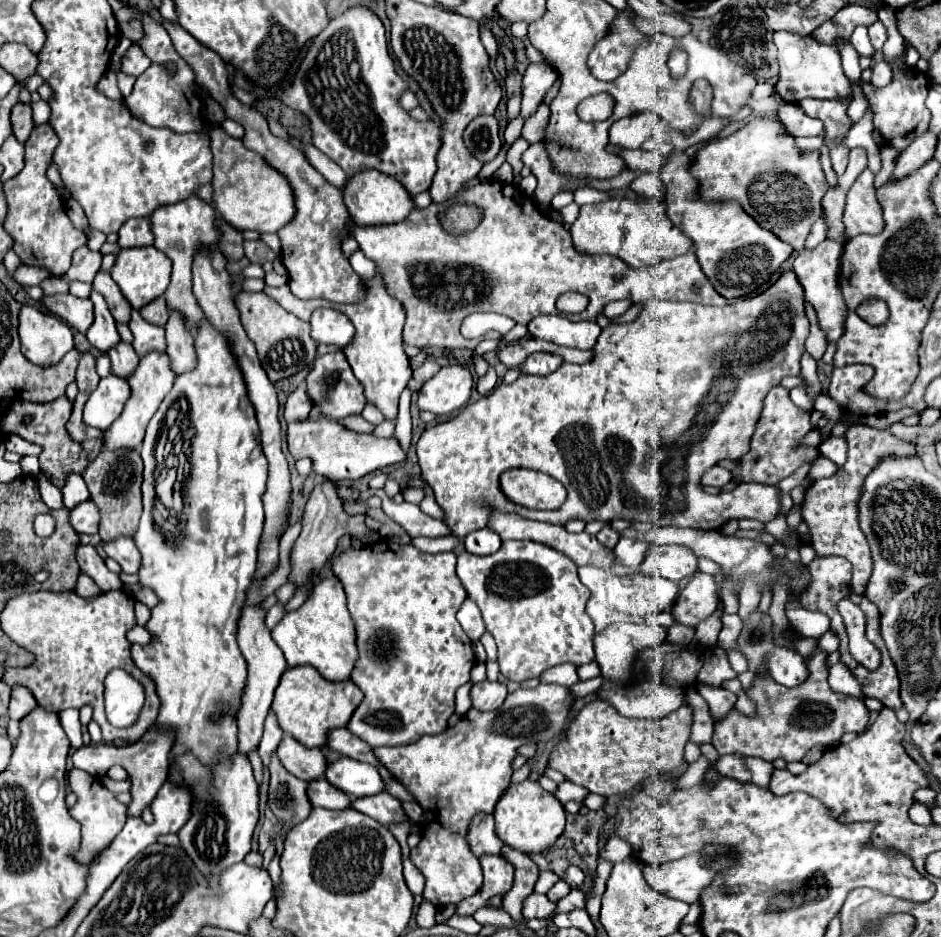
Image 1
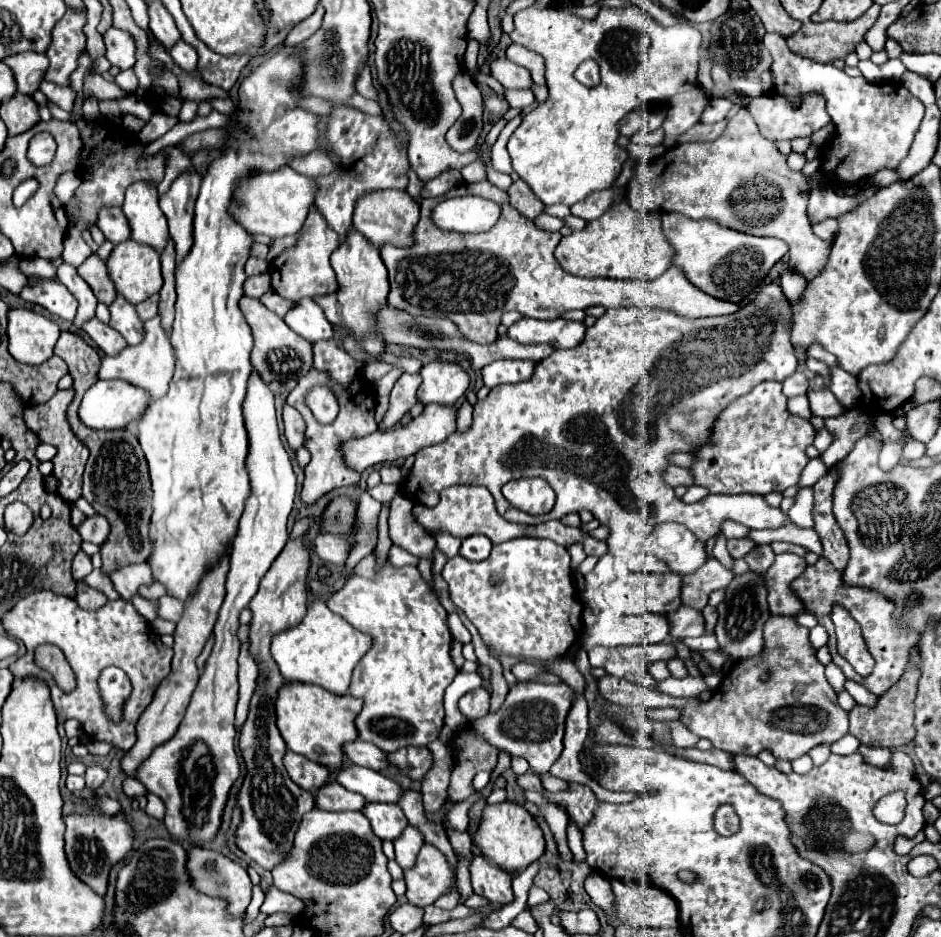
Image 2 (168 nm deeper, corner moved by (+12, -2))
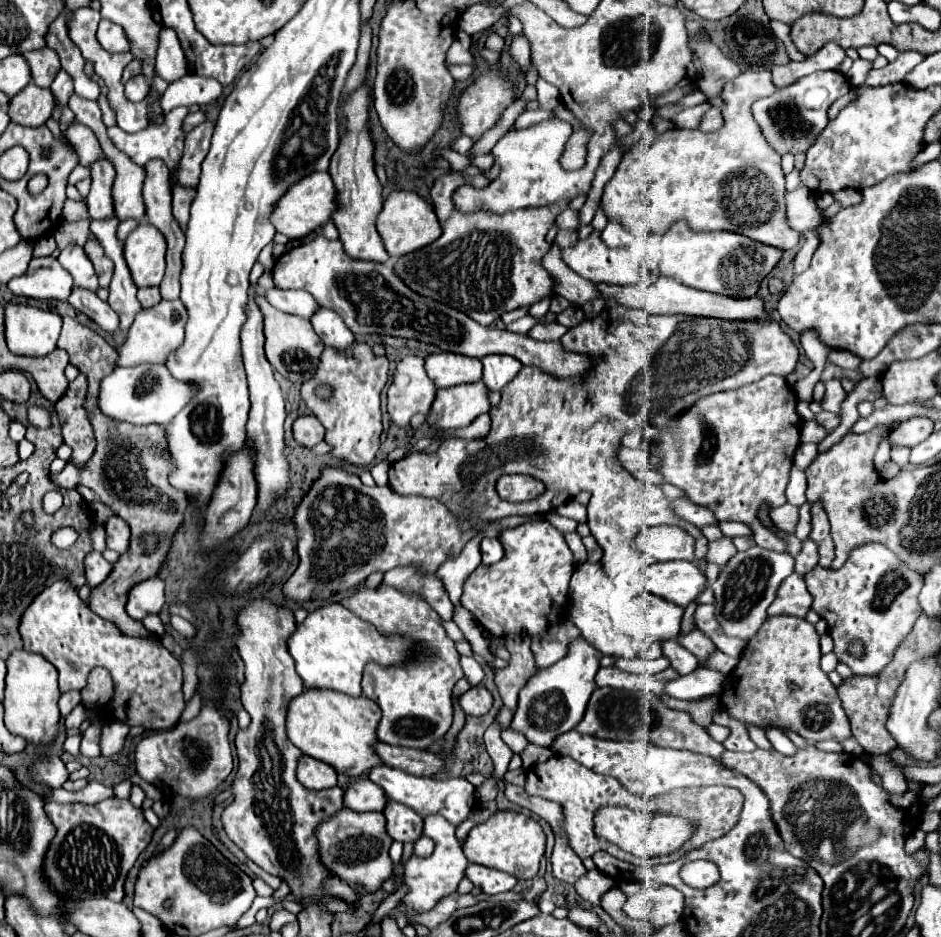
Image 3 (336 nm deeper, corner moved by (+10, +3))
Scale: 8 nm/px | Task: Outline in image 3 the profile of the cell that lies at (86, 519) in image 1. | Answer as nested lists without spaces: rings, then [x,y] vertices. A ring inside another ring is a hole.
[[[111,517],[105,523],[105,529],[107,529],[107,547],[117,553],[125,553],[129,549],[129,537],[131,537],[129,525],[121,521],[121,517]]]

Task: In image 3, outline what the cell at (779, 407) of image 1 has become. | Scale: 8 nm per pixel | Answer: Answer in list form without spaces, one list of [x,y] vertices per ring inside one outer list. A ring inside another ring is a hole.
[[[777,375],[733,391],[707,395],[675,417],[669,429],[657,431],[657,437],[651,439],[651,449],[661,457],[657,471],[667,483],[679,487],[687,501],[711,509],[717,521],[745,523],[759,547],[787,553],[787,543],[761,523],[757,511],[761,505],[775,509],[787,503],[785,487],[801,429],[795,403],[797,397],[793,397],[791,385]]]

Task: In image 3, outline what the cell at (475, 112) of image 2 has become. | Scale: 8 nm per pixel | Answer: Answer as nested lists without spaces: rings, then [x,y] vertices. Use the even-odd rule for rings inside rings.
[[[457,31],[457,35],[453,37],[453,43],[447,51],[447,61],[449,63],[467,63],[473,65],[473,57],[469,53],[469,45],[471,45],[471,37],[465,31]]]

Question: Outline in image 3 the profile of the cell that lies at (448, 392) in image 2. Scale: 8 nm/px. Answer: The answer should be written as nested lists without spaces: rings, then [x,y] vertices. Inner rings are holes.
[[[433,353],[425,359],[425,369],[437,387],[475,383],[483,375],[483,365],[479,359],[459,353]]]

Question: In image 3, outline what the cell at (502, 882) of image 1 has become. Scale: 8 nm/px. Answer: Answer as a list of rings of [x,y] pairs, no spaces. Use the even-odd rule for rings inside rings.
[[[467,865],[465,869],[465,877],[475,885],[479,887],[485,895],[497,895],[497,893],[503,893],[503,891],[511,891],[517,883],[515,877],[503,873],[503,871],[493,871],[489,867],[483,867],[483,865]]]

